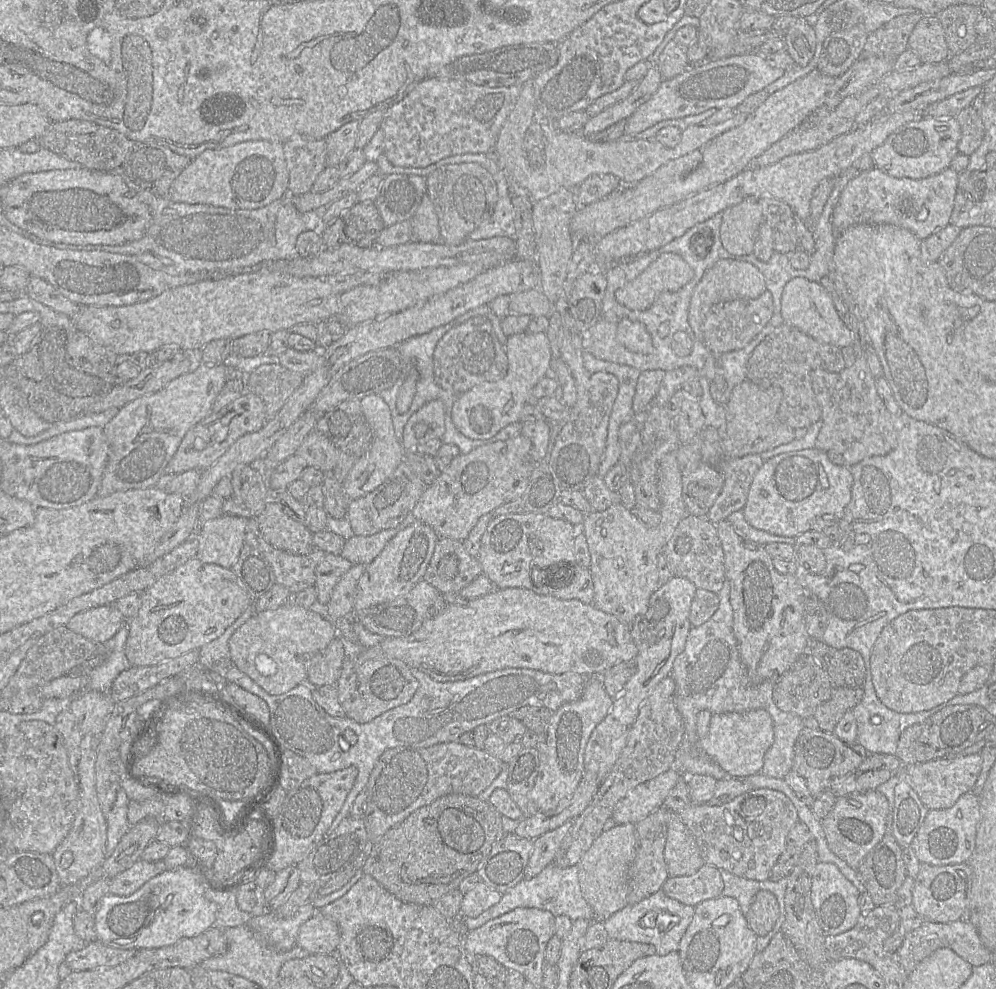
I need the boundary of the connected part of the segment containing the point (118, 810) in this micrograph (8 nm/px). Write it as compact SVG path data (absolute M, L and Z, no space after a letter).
M121 787L117 793L115 802L106 815L107 821L107 841L105 854L109 857L114 852L122 836L129 830L130 824L127 819L128 797Z

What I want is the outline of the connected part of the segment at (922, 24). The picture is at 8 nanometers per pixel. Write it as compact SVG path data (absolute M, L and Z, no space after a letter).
M925 15L918 21L909 37L908 48L922 63L939 63L951 55L943 27L935 15Z

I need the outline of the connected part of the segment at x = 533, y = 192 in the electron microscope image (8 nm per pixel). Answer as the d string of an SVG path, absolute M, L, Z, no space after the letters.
M527 81L521 87L516 104L497 138L493 156L509 183L510 198L512 190L524 189L533 201L545 198L560 188L576 189L592 174L613 174L623 185L632 185L654 173L667 162L684 156L713 138L742 125L748 115L737 111L735 115L719 124L691 125L682 131L680 142L673 148L662 146L655 140L633 139L621 137L614 141L593 141L581 132L566 133L555 127L555 121L541 121L546 139L543 150L545 162L542 168L533 169L527 159L527 152L523 148L524 135L535 120L535 98L533 81Z

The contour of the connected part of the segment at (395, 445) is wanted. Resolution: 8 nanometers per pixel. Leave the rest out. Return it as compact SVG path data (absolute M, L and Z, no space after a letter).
M380 395L361 399L363 413L373 430L373 441L368 451L354 464L343 487L350 500L361 498L375 490L395 471L405 459L405 449L395 435L392 415L388 404Z

